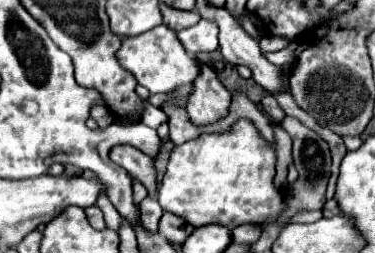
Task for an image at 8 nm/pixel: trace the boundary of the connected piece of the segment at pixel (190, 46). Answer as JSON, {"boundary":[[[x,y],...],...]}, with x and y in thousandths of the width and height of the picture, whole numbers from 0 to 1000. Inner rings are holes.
{"boundary":[[[531,83],[525,99],[488,115],[472,130],[477,162],[504,209],[541,209],[541,202],[573,202],[584,186],[579,162],[579,99],[557,83]]]}

